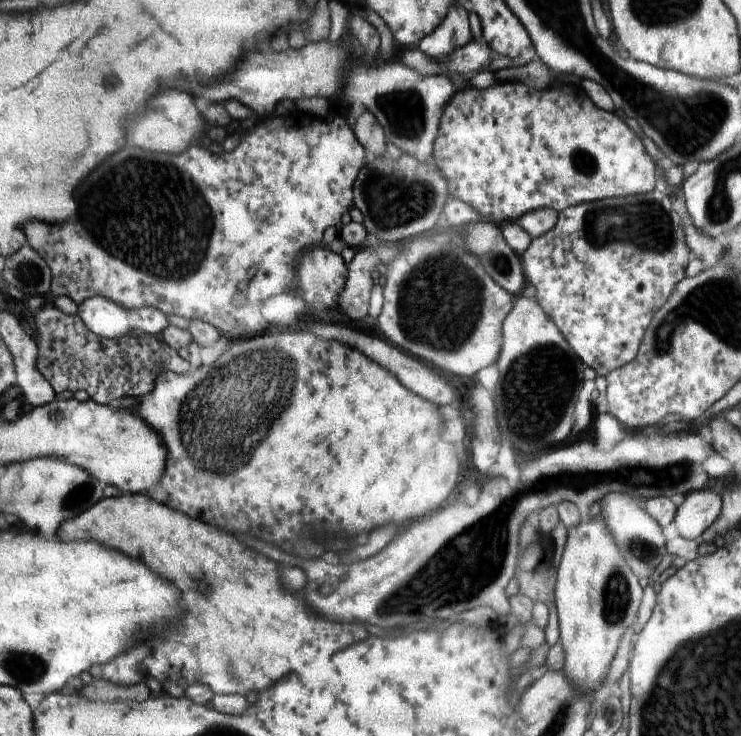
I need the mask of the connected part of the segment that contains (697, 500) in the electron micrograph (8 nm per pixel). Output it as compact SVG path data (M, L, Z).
M695 490L677 508L673 523L682 538L698 541L722 512L722 497L715 491Z

